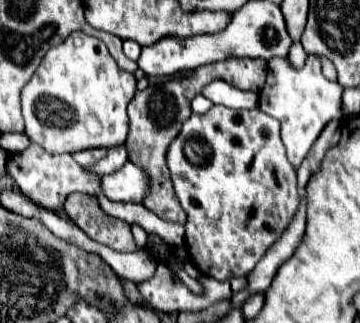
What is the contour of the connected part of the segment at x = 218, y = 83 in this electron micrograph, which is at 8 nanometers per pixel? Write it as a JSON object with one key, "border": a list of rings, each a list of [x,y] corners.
{"border":[[[212,80],[208,86],[204,86],[202,94],[210,98],[214,104],[224,104],[228,108],[256,108],[258,106],[256,92],[240,90],[224,80]]]}

